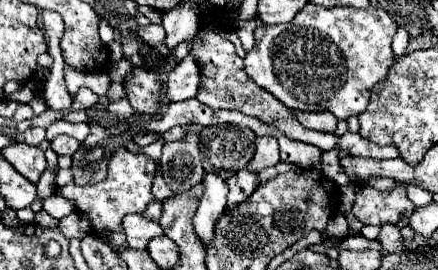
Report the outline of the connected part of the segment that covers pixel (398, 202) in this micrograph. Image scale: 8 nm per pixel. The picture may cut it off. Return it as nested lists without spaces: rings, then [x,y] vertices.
[[[363,183],[357,191],[353,215],[363,225],[395,225],[403,215],[413,215],[415,205],[407,199],[405,187],[395,187],[391,193],[379,193],[369,183]]]

